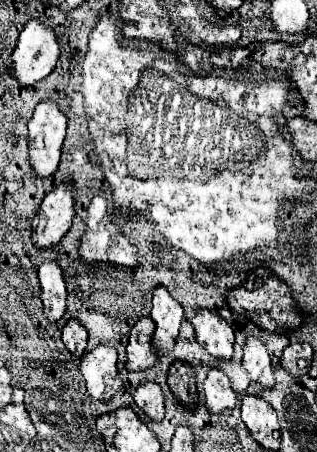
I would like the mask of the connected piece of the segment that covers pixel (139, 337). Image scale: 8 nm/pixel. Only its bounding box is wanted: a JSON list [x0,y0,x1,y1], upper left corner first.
[126,317,156,371]

